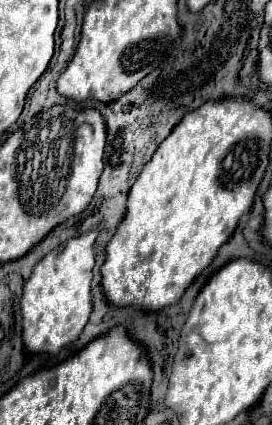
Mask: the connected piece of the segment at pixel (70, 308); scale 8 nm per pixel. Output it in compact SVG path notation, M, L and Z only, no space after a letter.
M87 232L75 238L69 238L63 242L57 250L49 252L31 272L29 280L23 284L23 296L21 296L21 326L23 326L23 344L29 352L47 352L47 354L59 354L61 348L75 342L85 328L89 314L91 314L91 270L95 264L95 244L97 232Z

